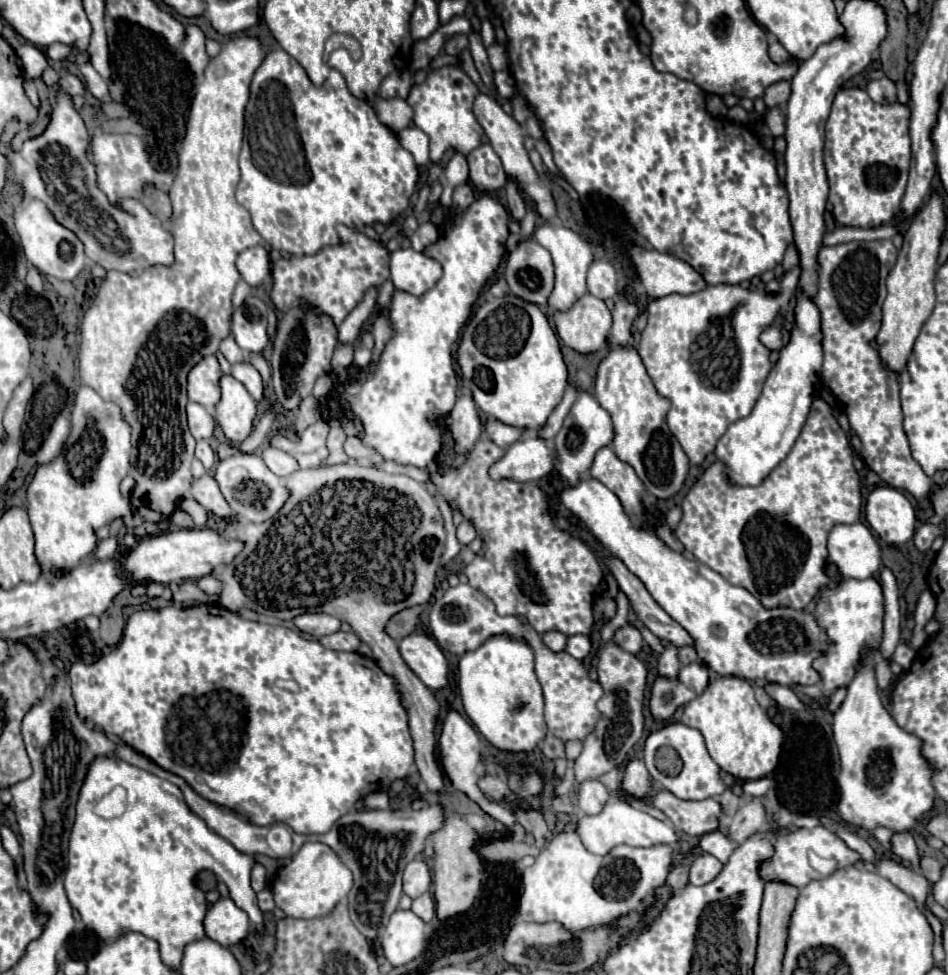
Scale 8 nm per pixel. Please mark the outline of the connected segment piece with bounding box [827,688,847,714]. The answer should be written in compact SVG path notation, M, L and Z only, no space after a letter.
M838 688L830 697L830 702L827 707L827 712L829 714L834 714L834 712L841 706L845 697L847 690L846 688Z

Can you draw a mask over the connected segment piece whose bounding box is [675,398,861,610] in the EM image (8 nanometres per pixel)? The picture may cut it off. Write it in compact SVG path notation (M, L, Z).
M817 398L811 406L811 414L801 430L801 436L797 438L793 450L789 452L789 456L763 480L761 486L731 486L727 482L727 476L723 472L723 466L719 462L711 464L705 474L693 484L693 488L689 490L689 494L685 496L683 500L683 518L679 522L679 526L675 528L675 536L681 540L681 544L685 546L685 550L689 550L701 564L709 566L711 570L719 572L725 580L729 580L731 584L735 586L741 586L745 588L747 592L751 592L755 598L759 598L759 602L767 608L795 608L795 610L801 610L805 608L813 596L817 594L817 590L821 586L825 586L829 582L827 574L825 574L825 562L827 562L827 534L829 530L835 526L835 524L853 524L857 522L861 516L861 482L859 482L859 474L853 466L853 450L851 450L851 444L845 436L845 432L841 430L837 418L831 414L831 408L825 400Z

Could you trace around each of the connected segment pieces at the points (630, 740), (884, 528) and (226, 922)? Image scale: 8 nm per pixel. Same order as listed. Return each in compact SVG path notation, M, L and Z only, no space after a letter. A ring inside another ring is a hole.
M609 640L605 646L599 646L597 650L597 674L599 674L599 684L603 688L603 698L597 704L603 720L599 720L595 732L585 738L583 752L575 760L577 782L595 780L605 772L619 768L643 734L641 708L643 708L643 692L647 682L647 670L643 662L635 654L619 648L613 640Z
M877 486L865 506L867 520L887 544L905 544L915 532L915 510L903 492L891 486Z
M219 898L205 916L205 934L225 948L241 942L249 932L249 916L231 898Z

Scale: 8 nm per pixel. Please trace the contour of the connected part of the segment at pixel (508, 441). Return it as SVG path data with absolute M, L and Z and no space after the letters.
M489 420L487 426L485 426L485 434L489 440L493 440L497 446L501 448L507 448L511 446L513 442L517 442L523 434L521 428L513 428L513 426L507 426L507 424L501 424L497 420Z

